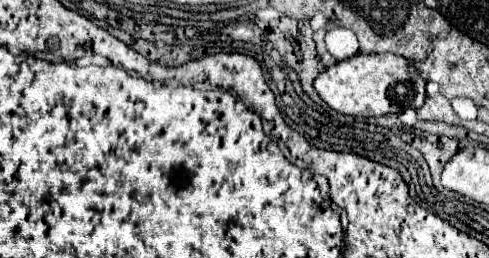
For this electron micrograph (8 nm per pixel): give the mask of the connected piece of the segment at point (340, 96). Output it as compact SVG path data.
M355 54L321 72L313 82L317 94L333 110L351 116L385 116L399 114L405 108L421 108L425 104L427 80L415 72L415 66L395 54Z

